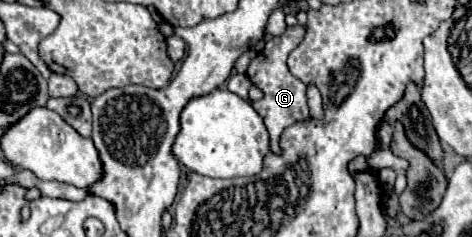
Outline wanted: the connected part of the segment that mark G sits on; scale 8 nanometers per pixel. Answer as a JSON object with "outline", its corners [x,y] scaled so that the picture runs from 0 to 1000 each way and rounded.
{"outline":[[[621,105],[621,114],[608,114],[600,148],[587,148],[578,165],[570,165],[557,198],[557,215],[528,266],[523,283],[523,325],[532,333],[536,359],[544,359],[553,384],[557,384],[557,409],[549,426],[536,426],[532,443],[540,451],[540,468],[557,494],[561,527],[566,527],[566,553],[570,553],[570,578],[574,578],[574,637],[578,646],[595,646],[595,620],[591,620],[591,578],[595,561],[625,527],[629,511],[655,511],[659,485],[655,485],[655,443],[650,443],[650,359],[633,333],[625,333],[612,291],[608,291],[608,232],[642,173],[642,148],[646,148],[646,114],[642,105]]]}

